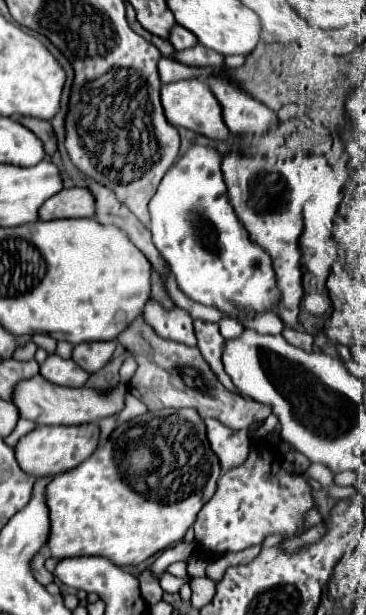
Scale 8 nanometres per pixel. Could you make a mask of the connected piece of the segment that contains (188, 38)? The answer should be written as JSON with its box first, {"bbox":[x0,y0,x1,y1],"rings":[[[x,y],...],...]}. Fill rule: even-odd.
{"bbox":[168,24,198,50],"rings":[[[180,24],[172,26],[168,40],[172,42],[172,46],[174,46],[176,50],[186,50],[186,48],[192,48],[192,46],[198,44],[198,38],[196,38],[190,30],[186,30],[184,26],[180,26]]]}

